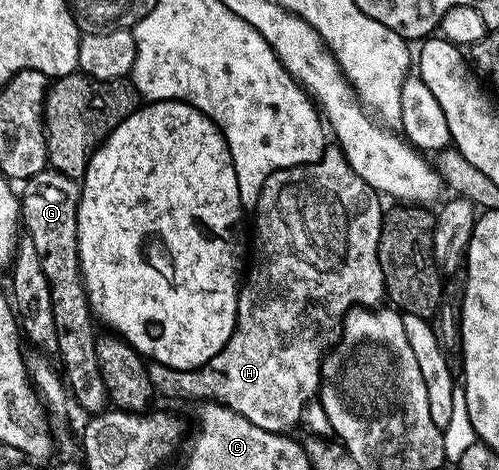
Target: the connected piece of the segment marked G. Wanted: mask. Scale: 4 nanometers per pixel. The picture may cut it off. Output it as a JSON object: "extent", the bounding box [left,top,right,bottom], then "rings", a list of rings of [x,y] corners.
{"extent":[20,168,108,416],"rings":[[[47,168],[36,172],[36,176],[25,179],[23,190],[20,190],[20,222],[29,238],[36,244],[36,253],[40,255],[40,264],[44,267],[44,276],[48,276],[48,284],[52,292],[52,310],[56,316],[58,329],[58,350],[62,354],[61,365],[64,367],[64,381],[69,393],[78,401],[87,415],[93,416],[107,409],[108,399],[104,388],[104,376],[100,376],[100,364],[96,364],[96,319],[90,309],[90,301],[86,295],[86,285],[82,279],[80,268],[80,252],[78,251],[78,196],[80,186],[75,179],[64,176],[60,171]]]}

